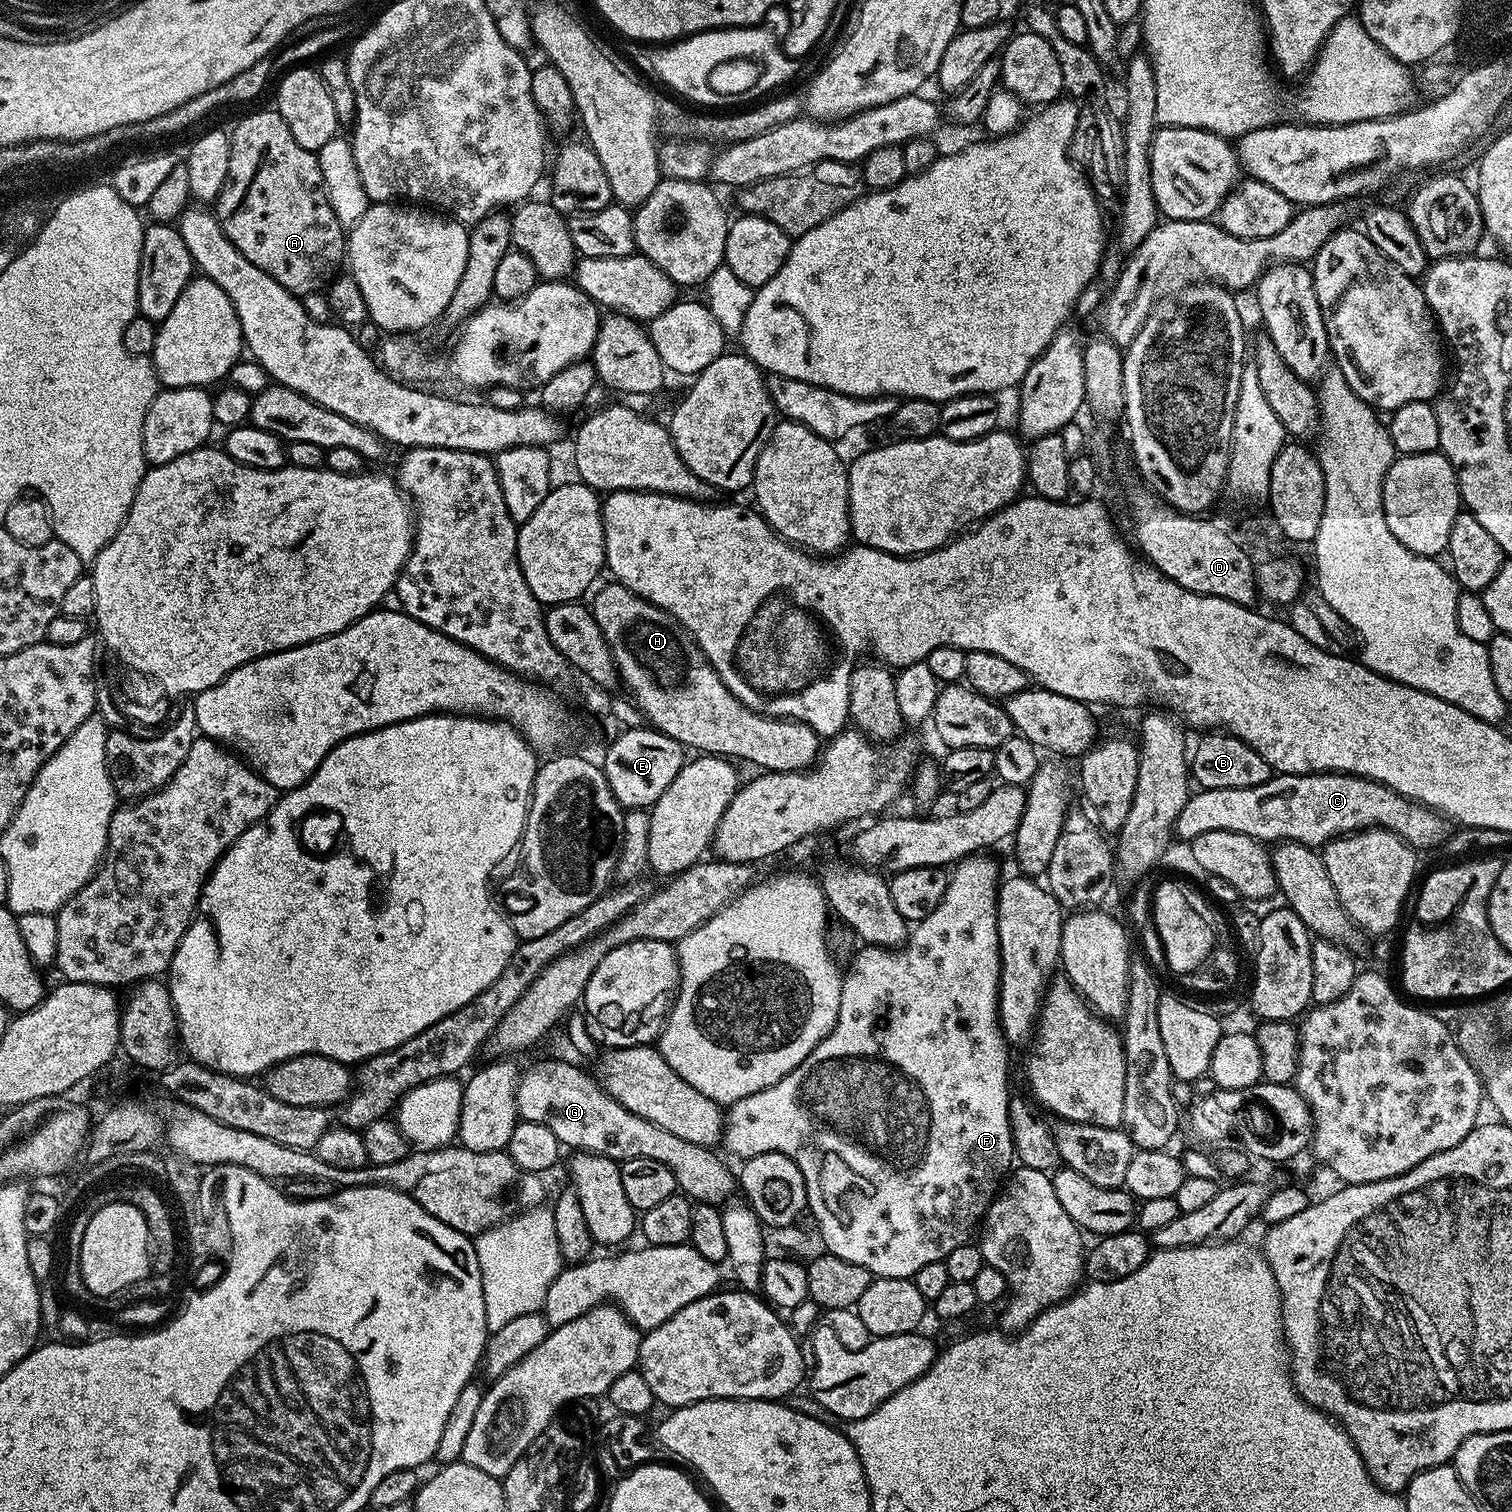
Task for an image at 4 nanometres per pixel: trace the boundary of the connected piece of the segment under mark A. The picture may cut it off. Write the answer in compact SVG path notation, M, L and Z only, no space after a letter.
M275 110L252 112L249 116L242 117L237 122L236 129L231 129L230 135L232 138L230 142L230 170L226 174L226 182L222 186L219 198L214 201L216 220L222 226L226 238L230 238L230 242L234 242L234 246L238 246L238 250L242 250L242 258L254 262L254 266L258 266L258 270L266 270L266 274L270 274L270 278L274 278L274 282L278 282L278 286L290 290L295 296L303 298L327 289L341 271L340 263L341 266L345 263L346 232L328 201L328 195L324 189L324 179L322 178L322 166L318 166L316 153L298 146L294 134L290 134L290 126L286 126L286 122L280 117L280 113Z

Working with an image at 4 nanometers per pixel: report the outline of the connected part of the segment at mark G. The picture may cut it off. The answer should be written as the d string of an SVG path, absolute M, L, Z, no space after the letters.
M540 1060L533 1068L528 1068L525 1072L523 1069L516 1082L516 1115L520 1120L542 1122L550 1126L554 1130L554 1138L558 1138L565 1149L596 1152L617 1162L654 1158L654 1162L662 1162L672 1171L677 1189L683 1195L701 1204L723 1205L733 1199L732 1191L737 1191L737 1177L728 1173L727 1166L715 1156L712 1148L686 1142L686 1138L678 1138L678 1134L670 1134L670 1130L662 1130L662 1126L654 1126L654 1122L646 1122L646 1118L630 1114L630 1110L626 1110L622 1102L610 1098L608 1091L600 1085L591 1071L583 1072L576 1064L567 1064L564 1060Z

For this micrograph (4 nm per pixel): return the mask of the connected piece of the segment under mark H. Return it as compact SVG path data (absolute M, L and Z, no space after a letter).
M611 582L593 600L590 600L592 616L598 622L608 643L610 654L622 684L628 687L627 695L640 709L645 721L656 731L674 738L685 749L709 756L722 756L733 761L749 760L764 772L803 773L816 763L821 751L822 740L816 731L800 720L782 720L779 716L763 716L753 708L746 707L718 678L714 666L696 645L696 639L679 624L666 610L654 606L634 594L625 584Z

